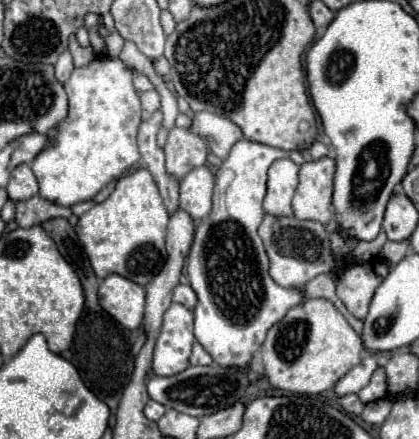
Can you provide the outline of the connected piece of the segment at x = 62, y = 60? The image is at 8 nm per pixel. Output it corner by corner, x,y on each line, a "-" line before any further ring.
68,50
58,58
58,62
54,64
54,70
56,70
56,80
58,80
60,84
66,84
68,78
70,78
70,74
72,74
72,70
74,70
74,66
72,66
72,56
70,56

